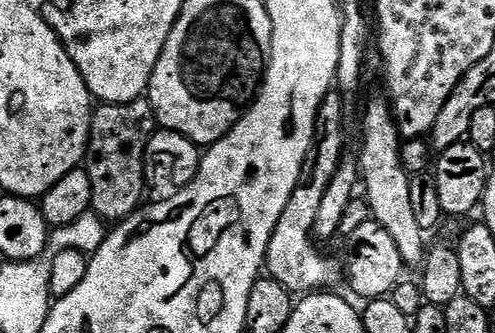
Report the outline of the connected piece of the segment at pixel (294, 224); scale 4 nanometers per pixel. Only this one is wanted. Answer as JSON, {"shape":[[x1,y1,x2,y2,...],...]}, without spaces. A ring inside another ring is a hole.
{"shape":[[336,91,329,92,320,104,320,113,316,117,316,134,302,163,294,195,290,195,290,203,286,203,286,211,282,211,268,244,267,276,282,283,293,295,311,295,317,291,331,290,332,284,342,277,341,266,339,269,326,254,320,253,320,245,314,240,313,229,318,207,322,204,322,195,326,195,326,187,330,187,330,179,334,179,340,158,346,152,343,107,345,108,341,94]]}

